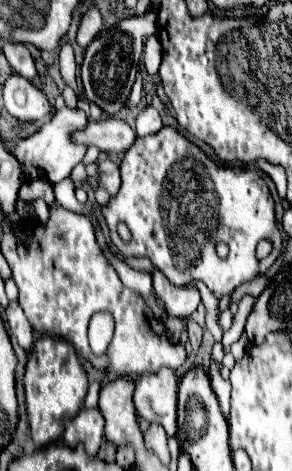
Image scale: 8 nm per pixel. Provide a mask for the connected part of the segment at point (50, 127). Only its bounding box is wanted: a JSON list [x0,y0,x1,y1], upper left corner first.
[7,106,88,184]

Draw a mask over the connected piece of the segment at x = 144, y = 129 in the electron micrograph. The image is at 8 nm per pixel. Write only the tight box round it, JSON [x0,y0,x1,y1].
[137,106,163,136]

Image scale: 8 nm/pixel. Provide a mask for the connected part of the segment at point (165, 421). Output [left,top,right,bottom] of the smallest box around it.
[135,368,177,436]

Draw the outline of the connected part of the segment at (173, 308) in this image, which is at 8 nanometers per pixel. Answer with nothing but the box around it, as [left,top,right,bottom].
[151,268,201,318]

